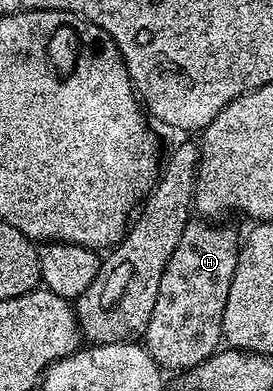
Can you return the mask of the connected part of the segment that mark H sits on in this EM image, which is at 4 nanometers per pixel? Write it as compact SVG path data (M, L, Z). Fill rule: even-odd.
M207 219L192 220L181 235L177 247L171 252L165 271L159 274L159 290L153 303L153 315L147 324L145 348L155 349L153 360L163 371L176 365L179 371L190 371L209 360L223 341L223 316L225 303L229 299L229 287L237 271L237 259L241 248L241 237L223 223L212 223Z

